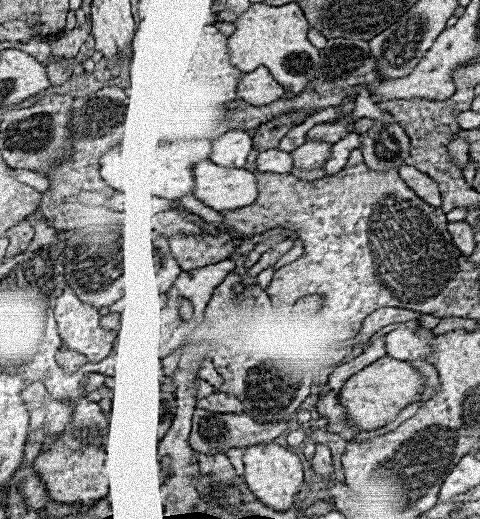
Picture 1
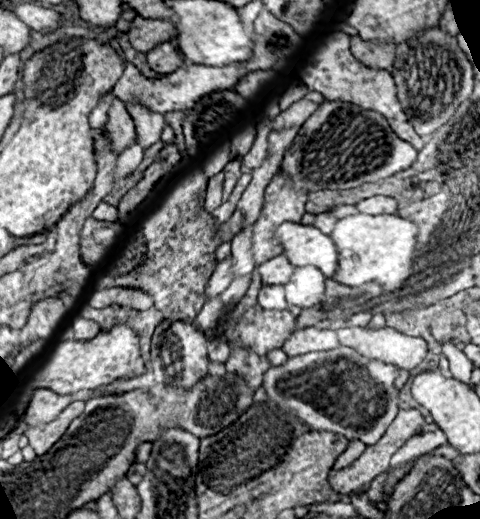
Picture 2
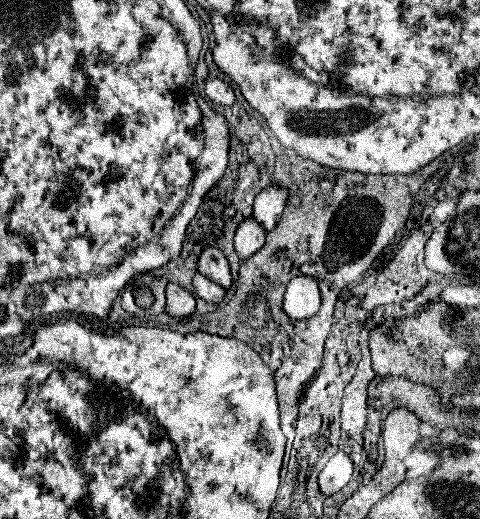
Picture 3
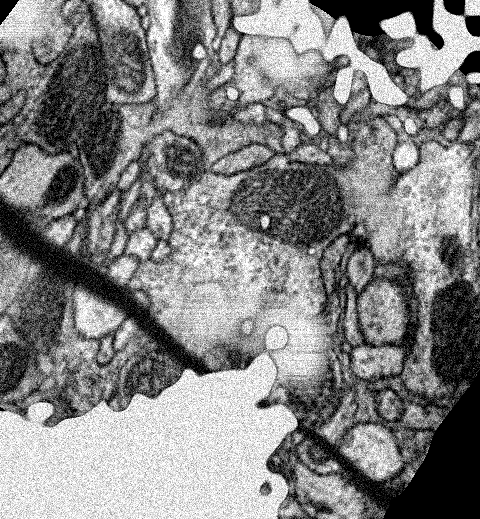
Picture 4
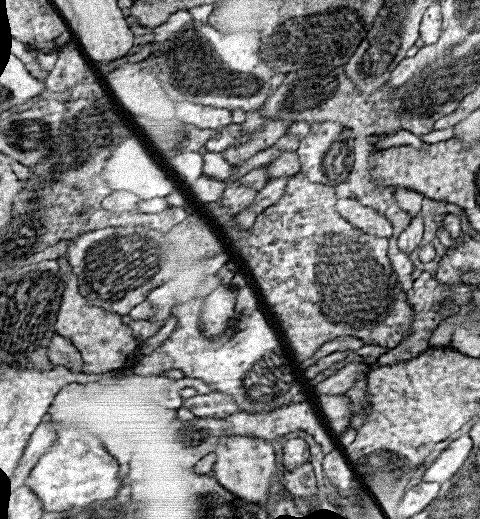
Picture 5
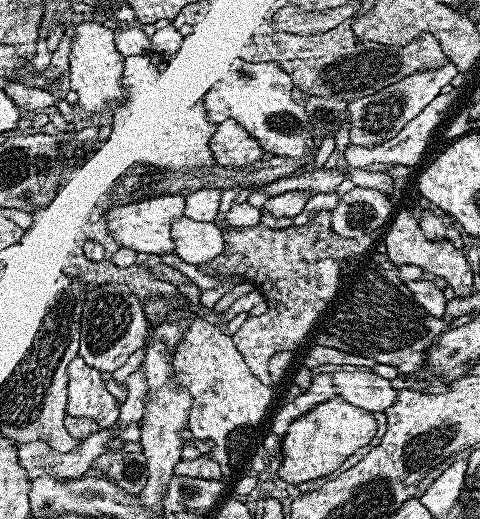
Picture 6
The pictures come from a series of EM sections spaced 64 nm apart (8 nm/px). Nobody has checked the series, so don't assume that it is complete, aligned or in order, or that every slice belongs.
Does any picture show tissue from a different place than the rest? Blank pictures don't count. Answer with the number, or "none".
3

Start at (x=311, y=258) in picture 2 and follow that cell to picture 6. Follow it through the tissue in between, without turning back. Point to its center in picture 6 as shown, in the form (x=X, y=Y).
(x=197, y=242)

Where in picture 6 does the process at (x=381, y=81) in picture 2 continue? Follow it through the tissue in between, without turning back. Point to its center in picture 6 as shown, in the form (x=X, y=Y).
(x=87, y=392)

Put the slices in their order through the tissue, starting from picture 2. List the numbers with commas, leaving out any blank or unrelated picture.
2, 5, 4, 1, 6

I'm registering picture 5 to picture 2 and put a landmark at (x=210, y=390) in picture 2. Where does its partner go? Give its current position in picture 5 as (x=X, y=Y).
(x=314, y=106)

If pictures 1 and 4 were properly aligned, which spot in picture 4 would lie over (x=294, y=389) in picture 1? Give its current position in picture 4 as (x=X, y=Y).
(x=330, y=373)

